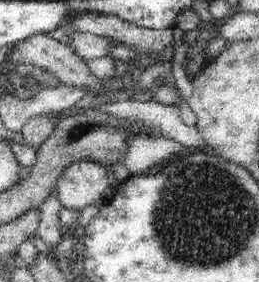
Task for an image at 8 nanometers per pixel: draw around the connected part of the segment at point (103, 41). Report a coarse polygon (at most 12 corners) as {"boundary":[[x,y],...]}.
{"boundary":[[71,32],[69,45],[83,61],[109,58],[123,43],[93,33]]}

